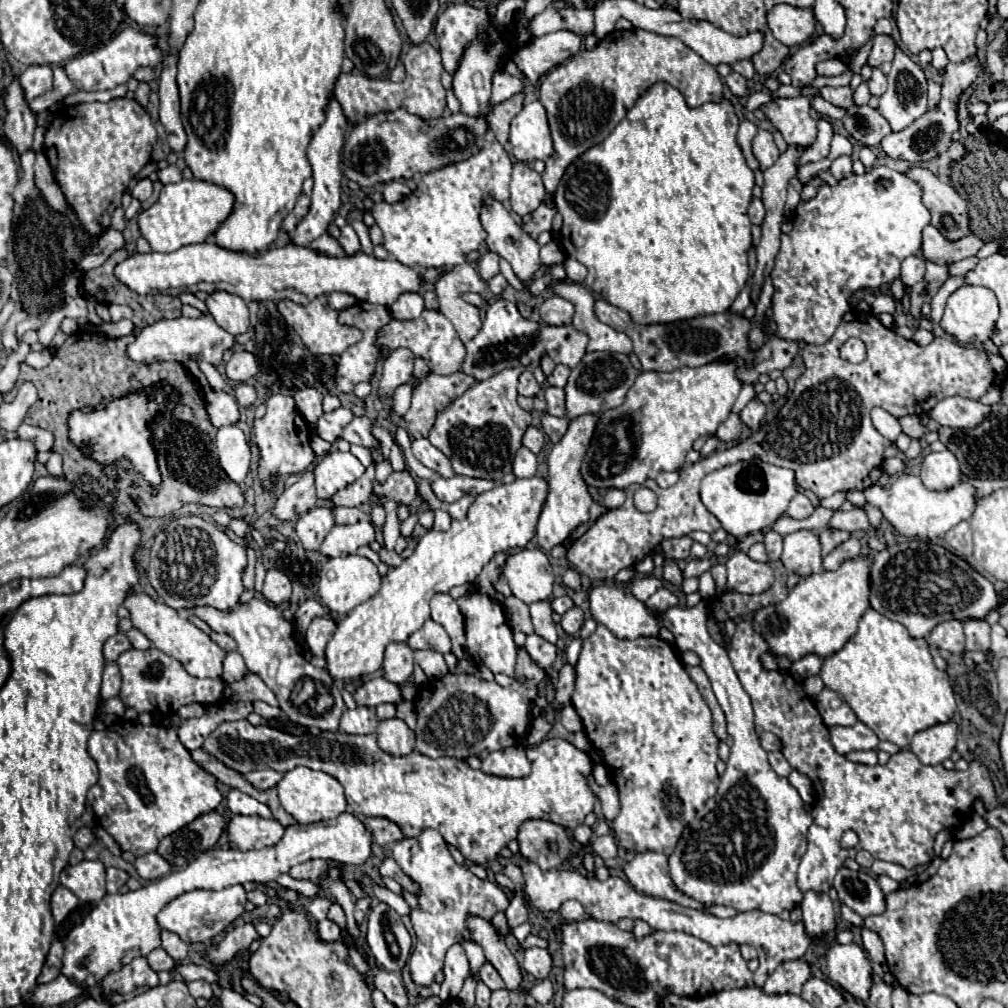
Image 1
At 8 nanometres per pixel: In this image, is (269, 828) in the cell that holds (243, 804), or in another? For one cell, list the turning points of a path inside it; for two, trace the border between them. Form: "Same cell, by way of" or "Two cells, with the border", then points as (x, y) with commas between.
Two cells, with the border (231, 814), (257, 816), (258, 818), (263, 819), (274, 818)

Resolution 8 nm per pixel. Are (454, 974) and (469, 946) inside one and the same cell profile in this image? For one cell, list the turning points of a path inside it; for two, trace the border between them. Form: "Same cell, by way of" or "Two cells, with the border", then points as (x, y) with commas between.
Two cells, with the border (460, 943), (463, 946), (465, 953), (467, 954), (467, 959), (469, 960), (470, 978)

